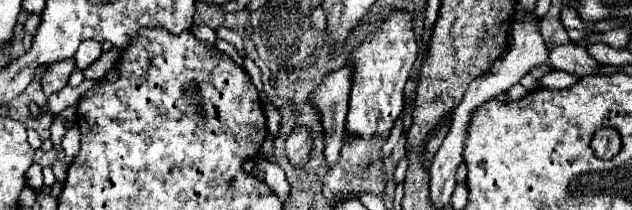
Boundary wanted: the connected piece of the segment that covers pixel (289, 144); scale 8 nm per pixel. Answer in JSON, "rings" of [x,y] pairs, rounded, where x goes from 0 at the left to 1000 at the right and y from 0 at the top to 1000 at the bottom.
{"rings":[[[470,600],[451,676],[454,752],[467,800],[479,800],[492,762],[492,705],[492,619],[486,600]]]}

